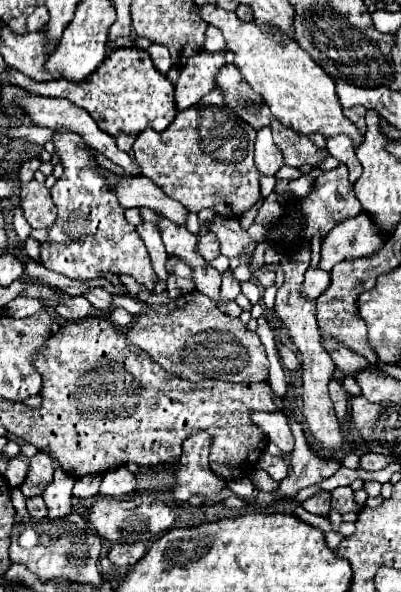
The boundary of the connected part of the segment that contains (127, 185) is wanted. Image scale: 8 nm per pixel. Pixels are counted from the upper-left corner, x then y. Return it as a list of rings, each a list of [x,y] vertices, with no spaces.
[[[101,168],[99,174],[107,180],[109,188],[117,194],[117,200],[123,208],[147,206],[157,212],[165,212],[165,216],[177,224],[185,224],[187,218],[185,206],[165,196],[165,192],[157,188],[157,184],[153,184],[153,180],[149,180],[147,176],[139,176],[139,178],[117,176],[105,168]]]

